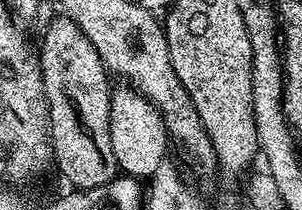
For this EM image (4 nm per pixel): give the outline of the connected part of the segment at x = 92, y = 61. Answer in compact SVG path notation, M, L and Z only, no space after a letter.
M59 16L44 30L44 39L38 46L38 55L40 59L40 70L45 82L45 100L48 101L49 110L49 132L51 134L52 145L52 161L55 169L60 169L60 174L69 182L69 187L78 190L89 190L90 188L98 188L102 184L106 184L110 179L117 177L118 167L116 165L116 157L114 156L114 148L110 144L110 104L112 103L110 97L110 75L105 70L102 60L98 56L98 52L90 44L90 40L86 40L86 36L82 32L82 28L78 28L78 24L74 24L74 20L70 20L67 16Z

